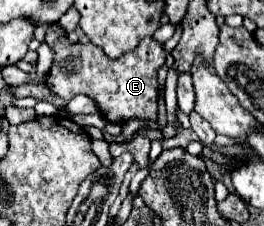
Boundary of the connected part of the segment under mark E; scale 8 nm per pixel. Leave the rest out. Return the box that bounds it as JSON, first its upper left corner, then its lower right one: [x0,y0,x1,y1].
[45,24,165,124]

